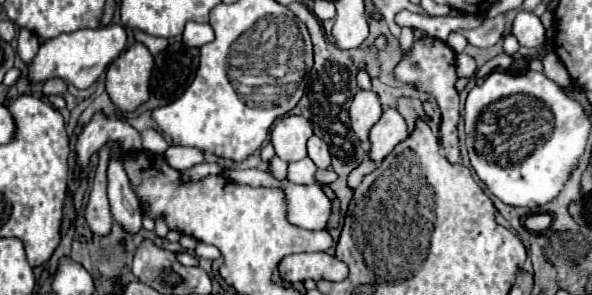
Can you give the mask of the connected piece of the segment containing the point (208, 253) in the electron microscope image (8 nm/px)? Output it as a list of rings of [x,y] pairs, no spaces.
[[[198,243],[196,245],[196,257],[204,257],[204,259],[216,259],[220,257],[220,251],[214,245],[206,245],[206,243]]]

